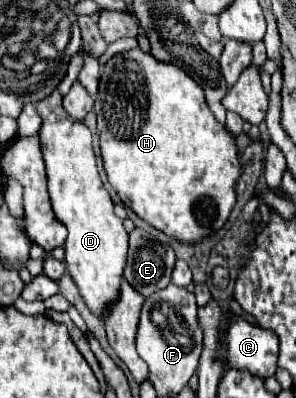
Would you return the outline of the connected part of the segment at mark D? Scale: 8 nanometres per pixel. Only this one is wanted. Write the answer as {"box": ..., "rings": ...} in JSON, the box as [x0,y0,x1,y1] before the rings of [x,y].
{"box":[36,89,128,315],"rings":[[[56,89],[36,103],[36,111],[40,111],[42,117],[38,135],[48,171],[48,191],[56,217],[68,227],[68,239],[64,243],[68,271],[76,281],[86,305],[96,315],[102,315],[108,303],[112,303],[120,291],[120,279],[128,249],[128,233],[122,225],[122,219],[114,213],[110,193],[100,181],[96,157],[92,151],[90,129],[80,121],[72,121],[72,117],[64,113],[60,101],[62,95]]]}

